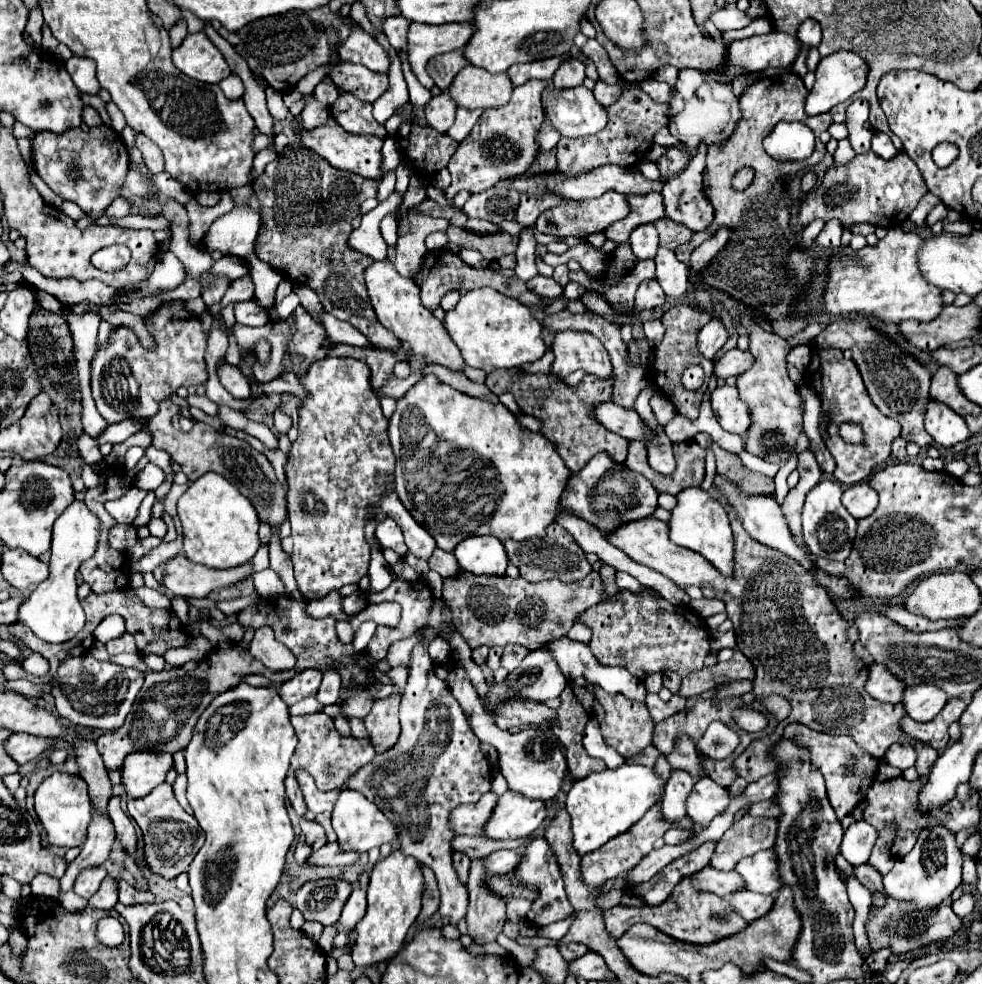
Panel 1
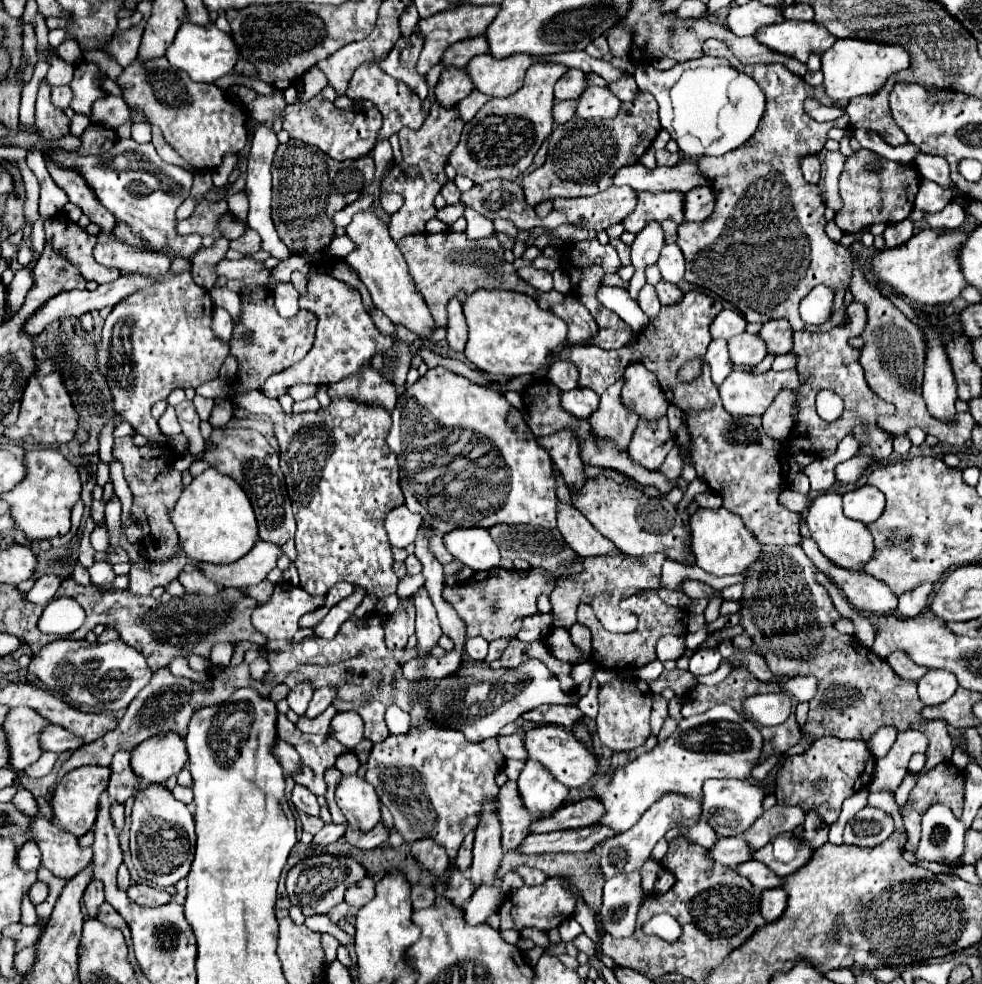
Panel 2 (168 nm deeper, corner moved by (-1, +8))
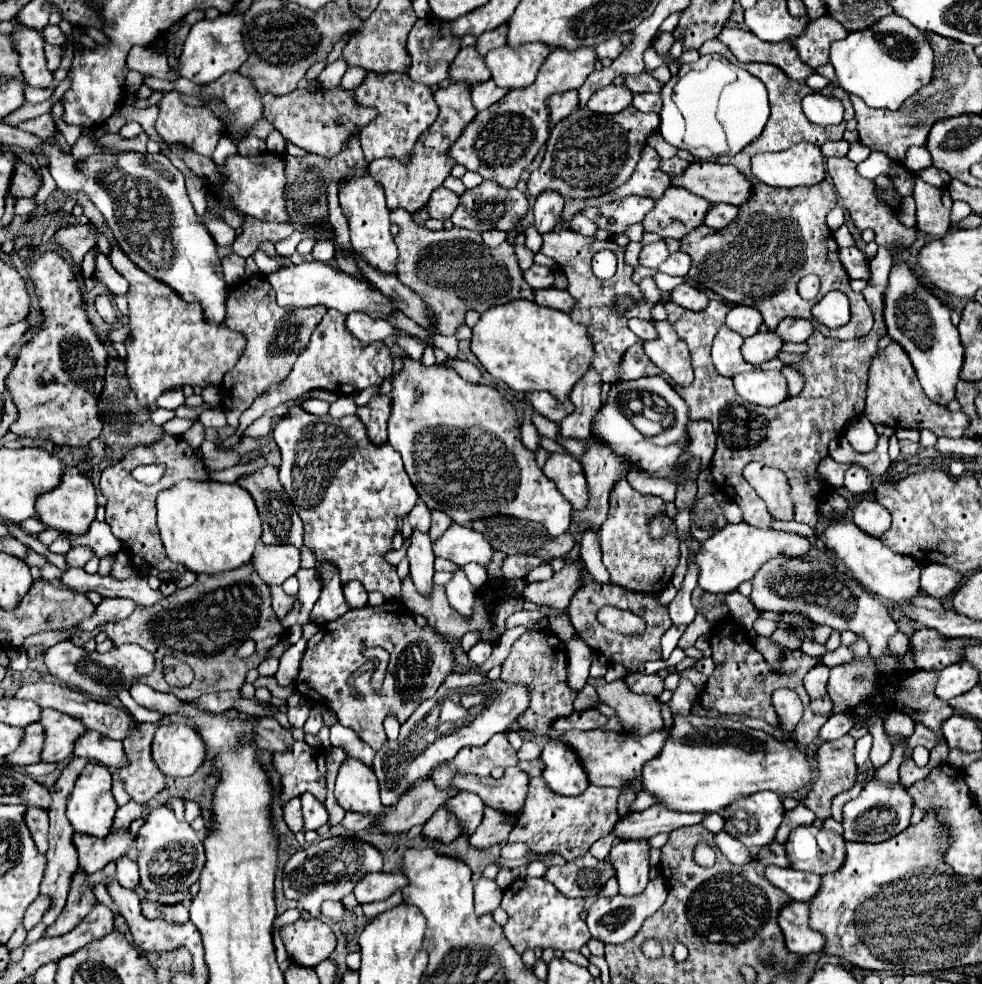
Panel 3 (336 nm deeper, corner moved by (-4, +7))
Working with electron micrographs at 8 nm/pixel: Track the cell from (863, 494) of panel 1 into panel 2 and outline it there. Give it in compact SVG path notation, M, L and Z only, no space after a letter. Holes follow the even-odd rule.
M870 485L844 493L844 515L862 523L872 523L884 511L884 495Z

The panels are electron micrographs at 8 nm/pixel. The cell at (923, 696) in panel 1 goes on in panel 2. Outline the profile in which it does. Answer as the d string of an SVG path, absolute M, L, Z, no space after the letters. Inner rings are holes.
M944 669L928 671L922 679L918 679L918 695L924 705L940 705L948 701L956 689L958 689L956 677Z

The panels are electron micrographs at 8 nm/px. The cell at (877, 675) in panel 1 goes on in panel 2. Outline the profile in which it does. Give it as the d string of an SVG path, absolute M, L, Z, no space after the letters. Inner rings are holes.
M894 651L886 657L886 661L890 663L892 671L902 679L902 681L918 681L928 669L916 665L904 651Z

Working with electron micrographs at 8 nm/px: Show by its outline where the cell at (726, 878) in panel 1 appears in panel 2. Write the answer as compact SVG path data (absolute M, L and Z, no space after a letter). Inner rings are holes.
M758 861L740 863L738 867L734 867L734 871L738 871L738 875L750 879L750 883L754 883L754 887L758 887L758 889L770 889L770 887L782 885L782 879L778 879L772 871L768 871L768 869L766 869L762 863L758 863Z

